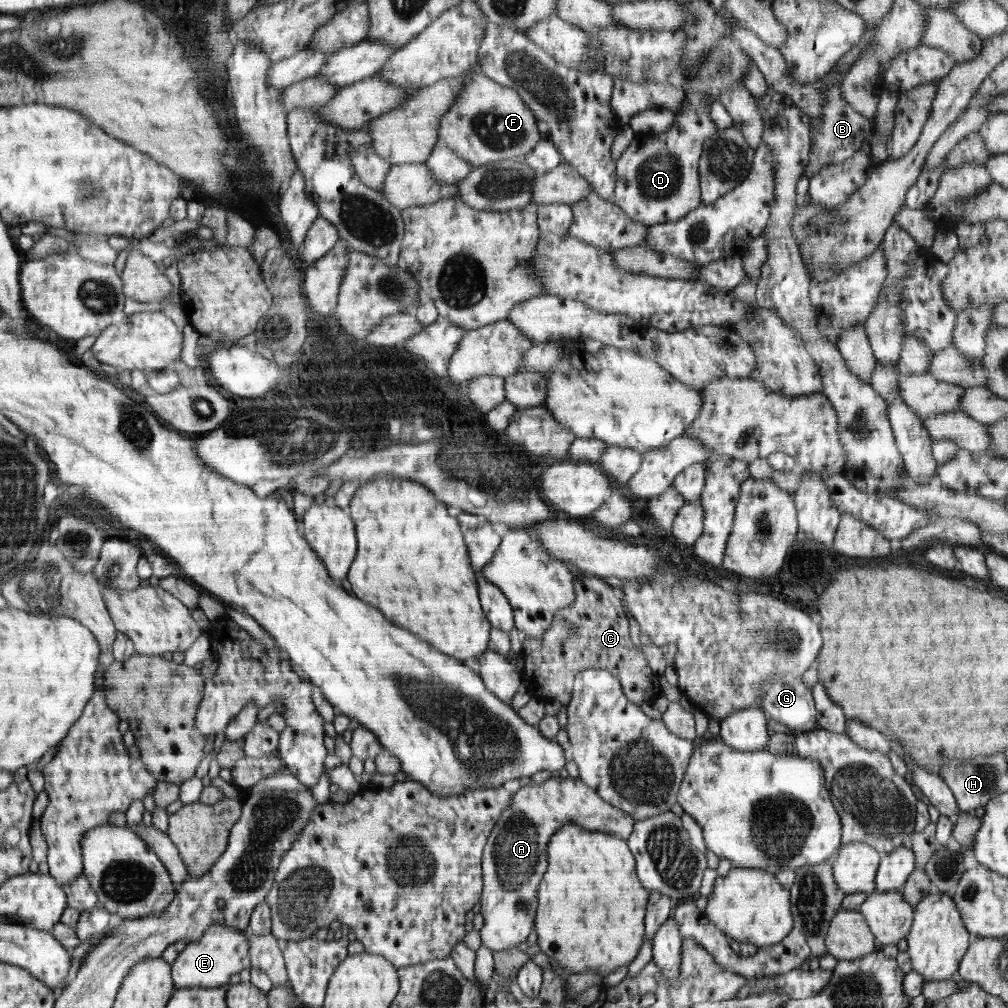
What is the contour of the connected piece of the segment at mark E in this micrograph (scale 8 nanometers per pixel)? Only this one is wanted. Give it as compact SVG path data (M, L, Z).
M219 924L208 928L203 937L187 944L171 963L175 988L218 988L226 985L232 974L240 973L244 968L251 968L251 947L248 938L249 933L240 933Z

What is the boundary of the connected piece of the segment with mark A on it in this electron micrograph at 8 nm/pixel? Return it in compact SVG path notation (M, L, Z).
M567 775L563 777L550 777L540 784L531 782L529 785L521 786L520 790L511 796L511 805L508 806L508 809L504 809L504 813L500 815L500 820L496 821L496 830L492 829L492 838L488 838L488 850L484 850L484 894L482 899L480 899L480 913L484 917L484 925L482 929L479 930L480 940L482 941L481 946L489 948L494 953L498 950L506 950L506 948L511 948L512 946L516 946L516 944L524 943L524 940L528 938L528 934L530 934L532 928L534 928L534 914L537 913L539 906L538 886L540 886L540 882L542 882L541 876L546 872L546 868L548 868L548 853L546 853L548 842L550 842L550 838L556 834L556 830L559 830L562 826L566 826L566 824L576 824L576 826L580 826L580 828L584 828L584 830L592 830L592 832L614 834L616 837L627 841L634 829L635 819L633 819L628 812L611 806L610 803L602 799L588 786L587 783L582 782L580 777L576 777L575 779Z

